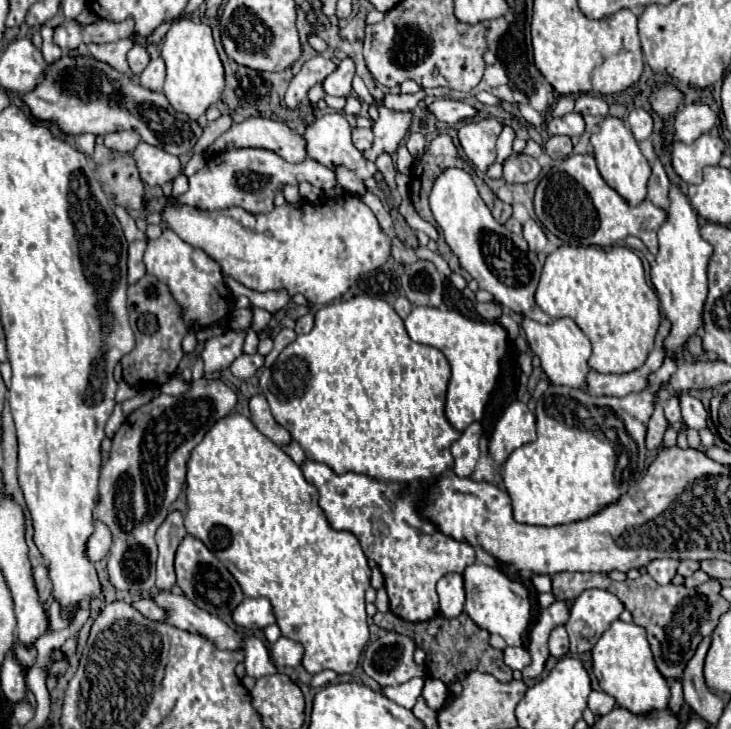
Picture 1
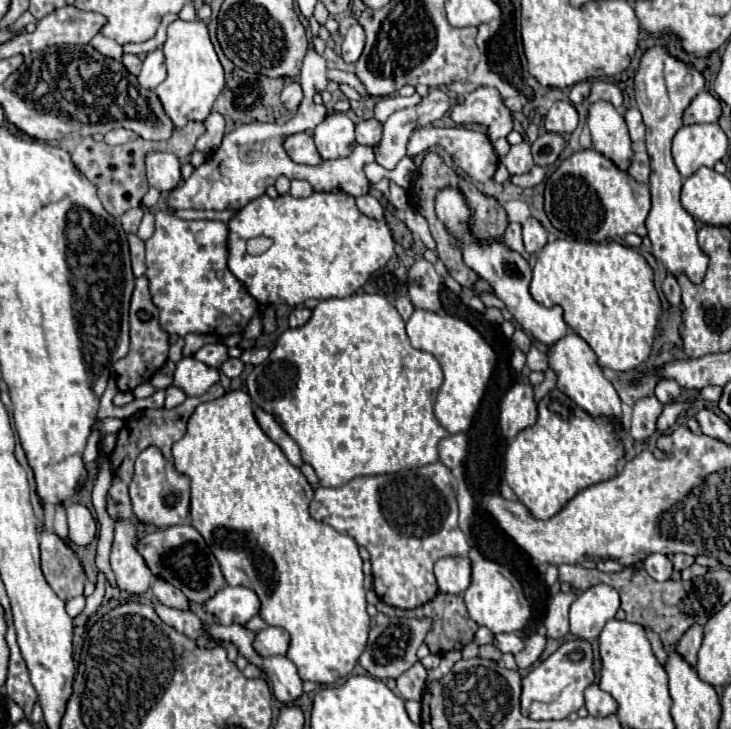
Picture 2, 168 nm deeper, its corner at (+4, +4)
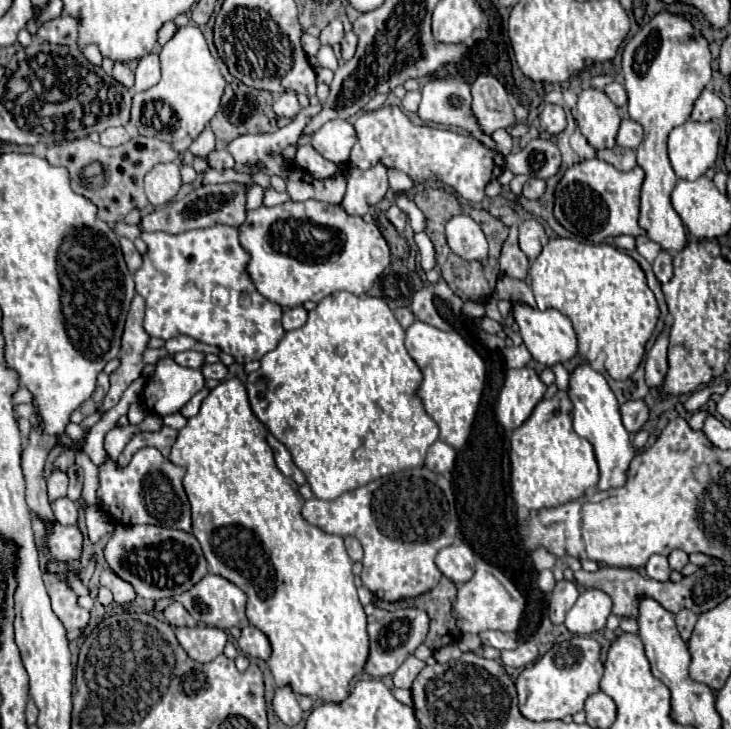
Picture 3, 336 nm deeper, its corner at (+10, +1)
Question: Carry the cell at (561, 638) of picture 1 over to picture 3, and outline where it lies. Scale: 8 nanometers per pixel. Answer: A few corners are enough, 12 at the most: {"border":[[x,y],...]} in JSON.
{"border":[[558,581],[550,595],[550,621],[562,625],[578,599],[576,583]]}

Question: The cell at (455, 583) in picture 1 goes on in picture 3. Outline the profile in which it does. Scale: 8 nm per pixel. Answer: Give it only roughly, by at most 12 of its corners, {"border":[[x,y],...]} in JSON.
{"border":[[450,545],[436,555],[436,567],[452,583],[474,575],[468,545]]}

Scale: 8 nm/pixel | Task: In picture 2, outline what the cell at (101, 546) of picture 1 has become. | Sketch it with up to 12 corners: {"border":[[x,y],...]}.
{"border":[[82,504],[68,506],[68,536],[86,546],[96,520]]}

